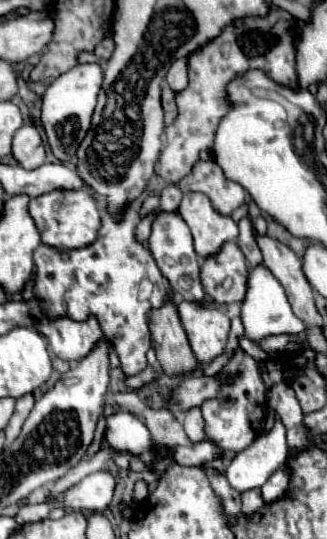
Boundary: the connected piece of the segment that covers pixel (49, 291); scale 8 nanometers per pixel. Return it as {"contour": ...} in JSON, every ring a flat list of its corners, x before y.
{"contour":[[147,192,129,202,123,218,113,218,111,214,103,212,99,236,91,246,59,250,41,244,33,252,37,272,33,294,43,300,47,316,67,316,77,322,87,320,91,314,97,316,103,334,121,358,123,372,129,376,145,370,145,354,151,348,149,312,163,306,167,300,167,284,155,264,155,258,143,244,135,240,135,226,141,220,139,206,145,196]]}

